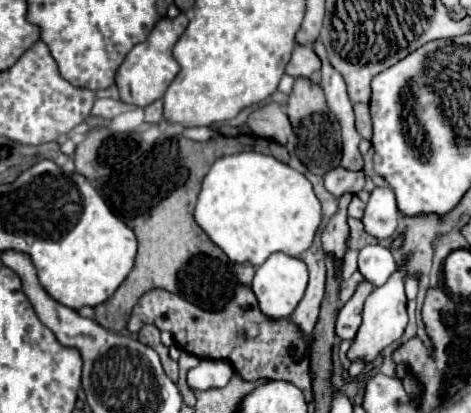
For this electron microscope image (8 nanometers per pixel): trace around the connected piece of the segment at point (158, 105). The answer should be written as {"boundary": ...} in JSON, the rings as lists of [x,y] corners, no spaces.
{"boundary":[[[156,100],[150,106],[146,106],[144,114],[146,114],[148,124],[158,124],[162,120],[162,100]]]}

